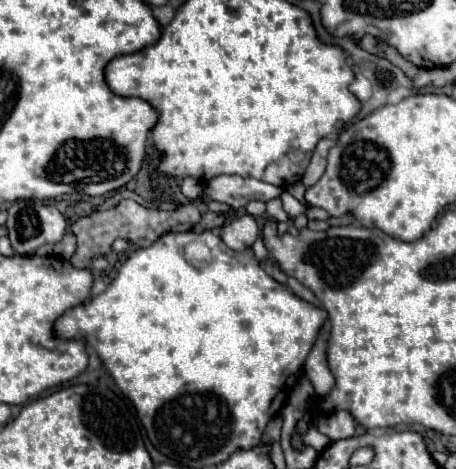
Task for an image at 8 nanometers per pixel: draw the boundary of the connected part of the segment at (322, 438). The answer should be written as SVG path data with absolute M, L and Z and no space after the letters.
M310 427L310 429L302 435L302 441L304 441L306 445L312 445L314 449L324 449L324 447L330 443L330 439L328 439L326 435L322 435L316 427Z

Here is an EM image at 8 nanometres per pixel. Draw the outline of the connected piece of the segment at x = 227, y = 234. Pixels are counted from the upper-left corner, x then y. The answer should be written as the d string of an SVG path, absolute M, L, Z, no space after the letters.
M244 215L234 219L232 223L224 225L220 229L220 239L234 251L244 251L250 249L254 245L254 241L258 239L258 223L252 215Z

